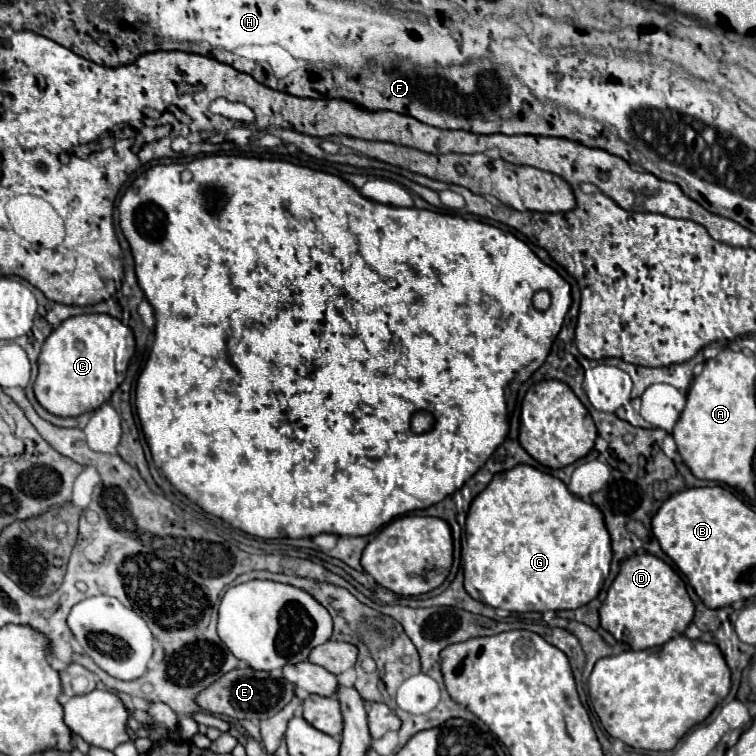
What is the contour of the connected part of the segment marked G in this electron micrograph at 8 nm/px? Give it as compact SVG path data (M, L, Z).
M526 464L492 478L486 490L474 498L467 512L465 531L466 545L461 548L464 588L474 600L494 608L508 612L580 608L598 596L610 573L611 538L602 512L594 504L572 496L562 480Z

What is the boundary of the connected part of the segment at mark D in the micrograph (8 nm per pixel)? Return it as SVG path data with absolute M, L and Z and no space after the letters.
M636 554L622 562L606 600L600 606L602 628L632 650L648 650L684 634L694 618L694 604L684 580L664 560L652 554Z

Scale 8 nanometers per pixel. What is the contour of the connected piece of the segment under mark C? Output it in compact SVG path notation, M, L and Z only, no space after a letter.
M80 314L64 320L44 342L38 356L34 394L42 408L60 418L96 410L122 384L136 352L130 327L108 314Z

